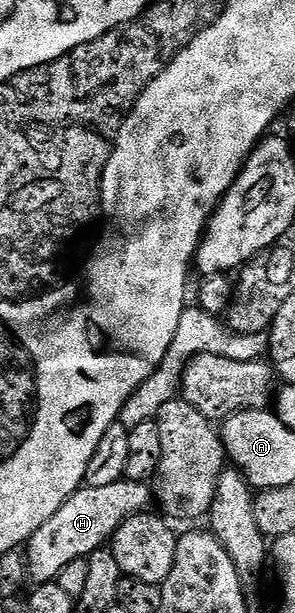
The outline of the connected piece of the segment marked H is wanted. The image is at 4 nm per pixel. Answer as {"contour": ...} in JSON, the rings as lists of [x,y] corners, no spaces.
{"contour":[[[122,480],[107,484],[107,488],[82,485],[29,538],[27,543],[27,574],[34,583],[52,582],[71,564],[71,560],[88,558],[112,539],[116,530],[131,517],[146,513],[151,506],[151,490],[146,483]]]}

